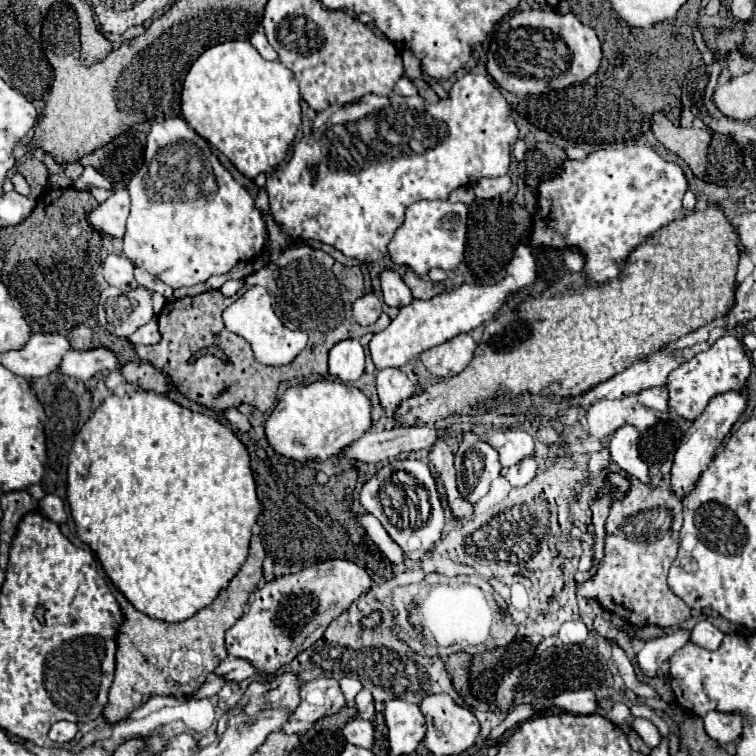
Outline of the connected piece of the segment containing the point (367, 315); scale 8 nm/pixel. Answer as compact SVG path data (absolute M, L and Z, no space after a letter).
M364 294L354 302L354 318L362 326L370 326L382 314L382 302L374 294Z

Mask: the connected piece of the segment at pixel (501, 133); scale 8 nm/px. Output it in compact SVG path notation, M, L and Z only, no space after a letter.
M470 72L462 78L458 78L452 84L448 96L444 100L440 100L438 104L428 104L420 96L404 98L404 96L398 96L398 94L390 94L390 96L368 94L368 96L360 98L358 102L352 102L352 104L344 104L344 106L334 104L334 106L328 108L328 114L318 114L318 120L314 122L312 134L302 138L294 146L290 160L284 166L278 166L268 176L266 192L268 192L268 198L270 198L270 216L280 226L280 230L292 240L318 240L318 242L324 242L328 246L334 246L336 250L340 250L348 258L358 258L360 262L366 262L366 264L376 262L376 260L380 260L388 254L386 246L392 240L392 236L396 234L396 230L402 226L404 210L410 204L414 204L418 200L446 200L448 194L452 190L456 190L458 186L466 186L466 184L474 186L480 178L486 178L486 176L504 176L508 172L508 164L510 164L510 144L516 138L518 138L518 126L512 120L508 100L500 94L500 90L494 86L494 82L488 76L470 74Z

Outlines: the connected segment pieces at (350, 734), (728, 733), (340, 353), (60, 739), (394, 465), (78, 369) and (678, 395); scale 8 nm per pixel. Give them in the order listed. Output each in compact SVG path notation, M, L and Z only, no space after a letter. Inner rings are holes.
M354 718L344 726L344 738L354 746L372 748L374 746L374 726L372 726L372 722Z
M708 712L704 728L710 738L720 744L728 744L742 734L742 714L738 712Z
M342 340L330 350L330 374L342 382L358 380L364 374L364 348L358 340Z
M60 720L56 722L52 728L50 728L50 734L48 738L52 742L58 742L58 744L66 744L66 742L72 742L74 736L78 732L78 726L74 722L66 722L66 720Z
M396 460L382 466L372 478L362 484L360 504L366 512L374 514L382 522L390 538L404 550L410 560L422 560L440 540L440 532L444 526L444 510L428 462ZM424 498L428 498L430 504L428 516L422 516Z
M92 348L88 352L76 352L76 350L66 352L56 372L80 380L90 380L94 374L114 368L118 368L118 358L114 356L114 352L110 352L108 348Z
M724 334L706 352L698 352L692 360L684 362L674 372L670 372L666 382L668 412L690 422L696 420L714 396L726 392L744 392L748 386L750 370L752 364L744 352L744 344L734 334Z

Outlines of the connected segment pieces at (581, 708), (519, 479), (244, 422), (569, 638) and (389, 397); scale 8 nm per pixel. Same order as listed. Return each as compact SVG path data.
M592 690L562 692L552 702L554 706L572 714L592 714Z
M526 458L520 464L508 468L506 478L508 478L510 486L524 486L524 484L528 484L536 476L536 466L538 466L536 458Z
M228 408L228 410L224 412L224 416L226 416L226 420L228 420L234 428L238 428L238 430L242 430L242 432L248 432L248 430L250 430L248 418L246 418L244 414L240 414L236 408Z
M572 620L560 628L558 636L564 644L582 644L588 638L588 628L582 620Z
M384 368L378 372L378 398L384 410L396 412L396 408L414 394L416 386L400 368Z

